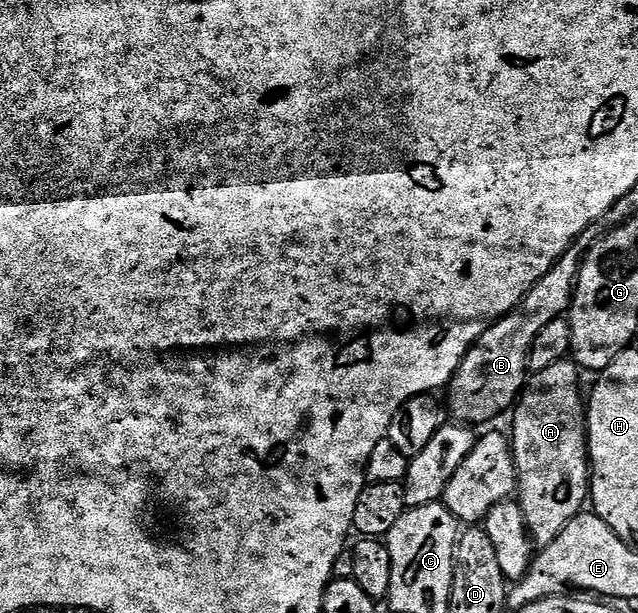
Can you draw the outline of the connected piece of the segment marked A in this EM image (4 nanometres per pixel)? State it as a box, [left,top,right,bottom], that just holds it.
[509,360,591,548]

